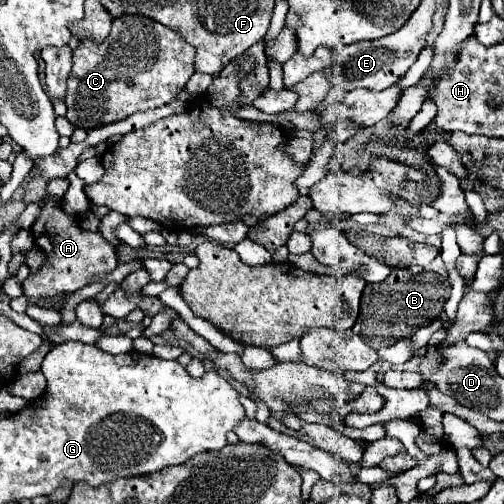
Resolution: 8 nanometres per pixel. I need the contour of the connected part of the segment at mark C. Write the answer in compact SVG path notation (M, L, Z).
M119 17L111 35L101 43L83 41L73 51L73 69L67 79L67 121L85 131L103 127L137 111L163 107L185 87L195 73L195 49L173 29L145 17Z

